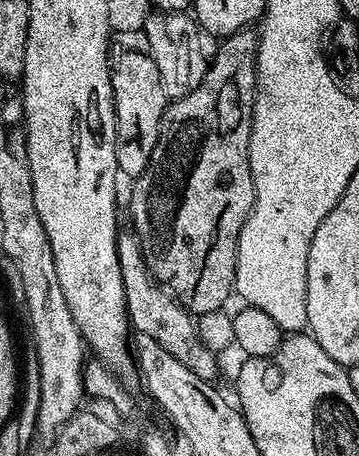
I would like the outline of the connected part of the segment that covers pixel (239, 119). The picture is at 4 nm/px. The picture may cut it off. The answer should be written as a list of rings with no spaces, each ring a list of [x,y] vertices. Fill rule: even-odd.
[[[254,29],[239,30],[236,34],[222,39],[218,43],[215,54],[210,59],[205,76],[189,96],[168,101],[166,110],[163,111],[163,119],[159,125],[159,135],[157,144],[153,148],[153,156],[145,168],[143,175],[134,179],[135,191],[131,194],[131,222],[133,233],[139,240],[139,246],[143,249],[143,258],[147,261],[147,266],[151,269],[151,275],[160,286],[171,291],[179,303],[193,315],[201,315],[205,312],[222,310],[228,304],[227,301],[233,298],[235,289],[235,265],[237,264],[237,252],[239,251],[239,237],[241,228],[245,220],[251,214],[251,209],[255,203],[255,189],[253,188],[253,176],[249,168],[249,136],[251,135],[251,117],[255,107],[255,91],[257,89],[257,79],[255,77],[255,53],[259,47],[259,36]]]

